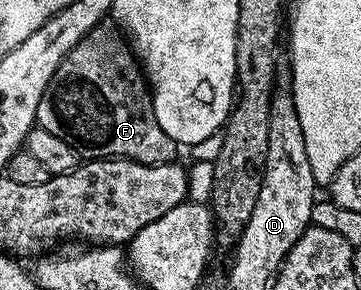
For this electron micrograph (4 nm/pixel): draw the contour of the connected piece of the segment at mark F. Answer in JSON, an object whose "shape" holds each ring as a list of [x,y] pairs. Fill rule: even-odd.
{"shape":[[[103,22],[85,36],[60,62],[52,82],[40,98],[37,127],[64,138],[86,160],[135,160],[141,164],[172,164],[179,159],[180,145],[156,122],[154,98],[148,81],[123,33],[113,23]]]}

